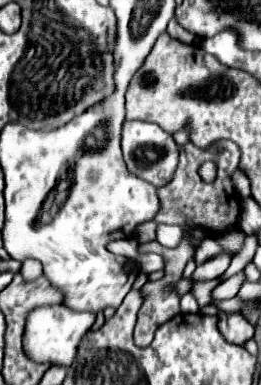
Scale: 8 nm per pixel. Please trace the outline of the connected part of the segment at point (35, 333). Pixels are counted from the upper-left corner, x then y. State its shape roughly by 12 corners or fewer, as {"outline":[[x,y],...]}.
{"outline":[[64,305],[26,317],[22,349],[34,363],[70,369],[96,313]]}

